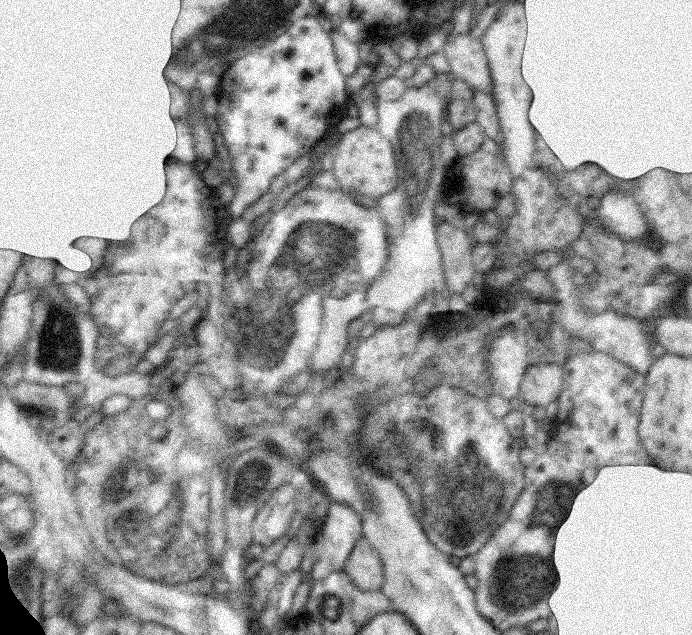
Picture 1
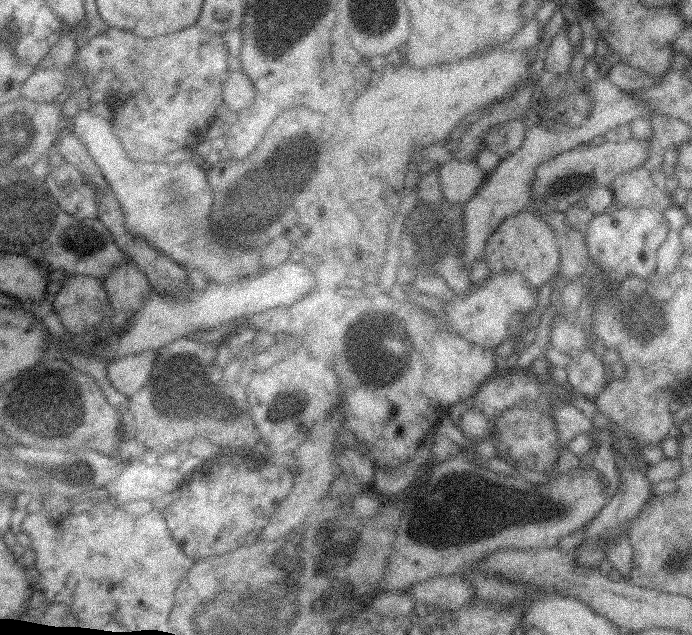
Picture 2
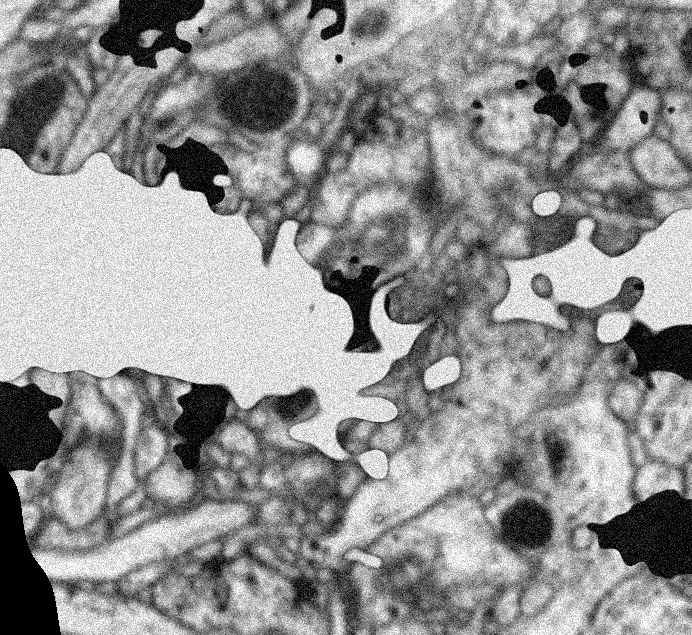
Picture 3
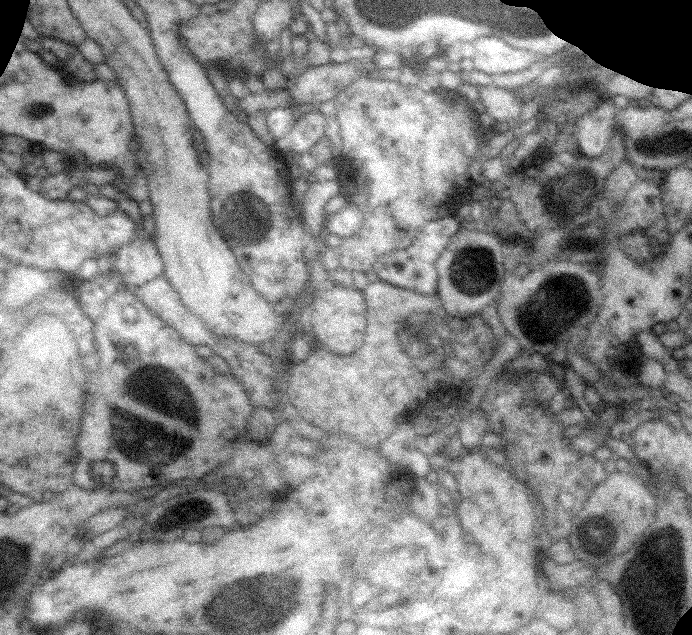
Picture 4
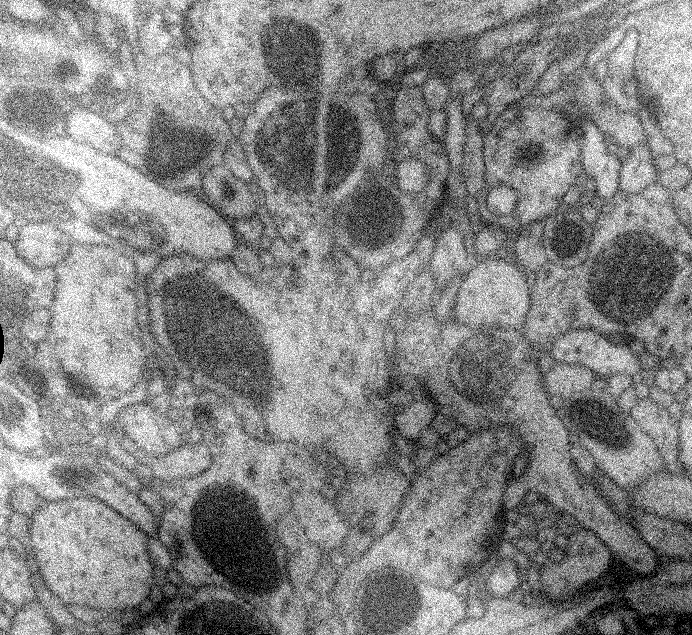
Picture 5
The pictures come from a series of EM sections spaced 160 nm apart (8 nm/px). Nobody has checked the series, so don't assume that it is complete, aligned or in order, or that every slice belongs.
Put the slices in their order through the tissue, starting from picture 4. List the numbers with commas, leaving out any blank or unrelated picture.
4, 5, 2, 3, 1

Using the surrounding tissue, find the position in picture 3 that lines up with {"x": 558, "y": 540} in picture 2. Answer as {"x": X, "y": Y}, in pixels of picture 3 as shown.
{"x": 161, "y": 97}

